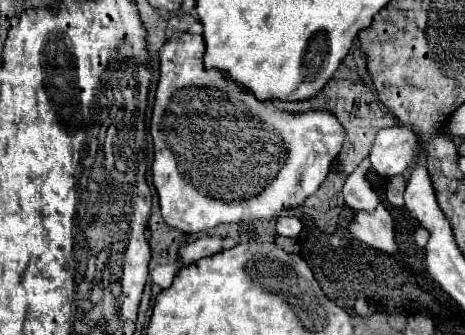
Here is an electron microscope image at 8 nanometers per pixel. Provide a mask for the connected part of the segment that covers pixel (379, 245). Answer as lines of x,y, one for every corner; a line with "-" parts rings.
379,204
375,208
375,212
371,212
371,214
357,212
349,230
351,230
353,238
361,240
363,244
367,244
371,248
377,248
377,250
383,250
389,254
393,254
397,250
395,222
383,204

